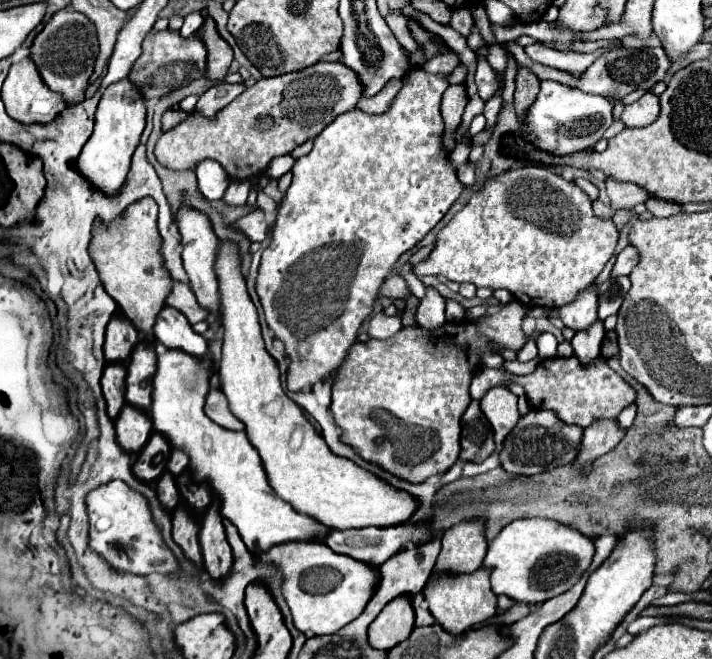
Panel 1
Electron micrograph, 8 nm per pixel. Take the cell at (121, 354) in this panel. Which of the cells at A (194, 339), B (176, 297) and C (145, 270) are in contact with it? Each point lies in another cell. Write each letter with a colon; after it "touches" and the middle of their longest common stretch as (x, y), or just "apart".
A: apart
B: apart
C: touches (131, 322)

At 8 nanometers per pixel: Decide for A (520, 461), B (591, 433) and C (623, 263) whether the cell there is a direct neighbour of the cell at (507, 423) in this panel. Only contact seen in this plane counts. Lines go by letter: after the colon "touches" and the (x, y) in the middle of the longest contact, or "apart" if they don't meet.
A: touches (509, 433)
B: apart
C: apart

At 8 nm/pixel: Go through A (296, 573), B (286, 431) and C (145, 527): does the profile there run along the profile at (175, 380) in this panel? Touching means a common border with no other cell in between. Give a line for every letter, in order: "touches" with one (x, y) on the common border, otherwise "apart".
A: touches (288, 542)
B: touches (274, 490)
C: apart

